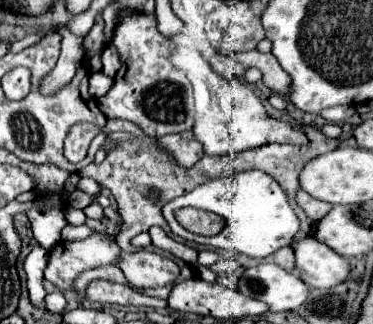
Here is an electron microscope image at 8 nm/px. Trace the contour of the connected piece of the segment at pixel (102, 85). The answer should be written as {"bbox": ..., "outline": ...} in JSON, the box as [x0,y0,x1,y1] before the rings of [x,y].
{"bbox":[90,72,114,97],"outline":[[[95,72],[90,75],[90,95],[102,97],[114,84],[114,79],[104,75],[102,72]]]}

